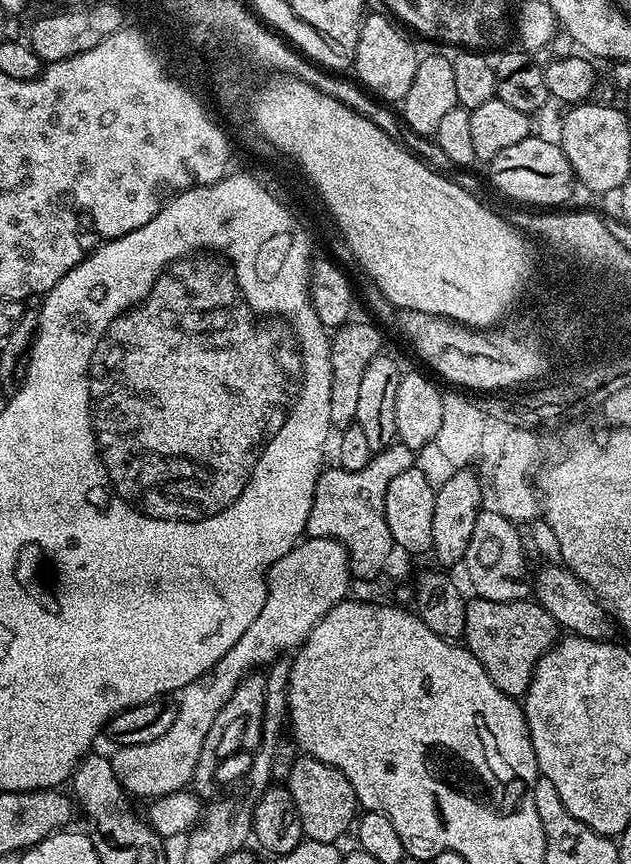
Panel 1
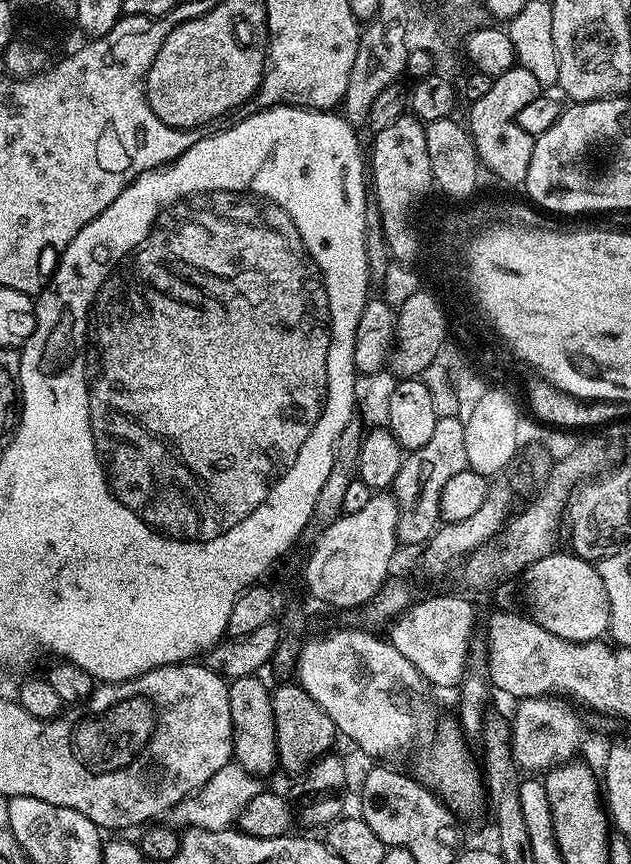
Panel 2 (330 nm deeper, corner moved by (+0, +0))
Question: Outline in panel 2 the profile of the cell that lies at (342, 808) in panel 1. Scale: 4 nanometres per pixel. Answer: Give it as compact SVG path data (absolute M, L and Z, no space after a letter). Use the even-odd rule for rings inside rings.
M280 682L277 688L273 687L271 689L278 764L281 769L285 768L288 772L304 774L320 757L329 755L333 751L332 743L338 740L338 733L334 722L330 722L330 714L326 714L326 710L322 710L322 706L318 706L318 702L314 702L314 698L310 698L310 694L302 685L298 682L292 682L292 684L284 683L288 682Z

